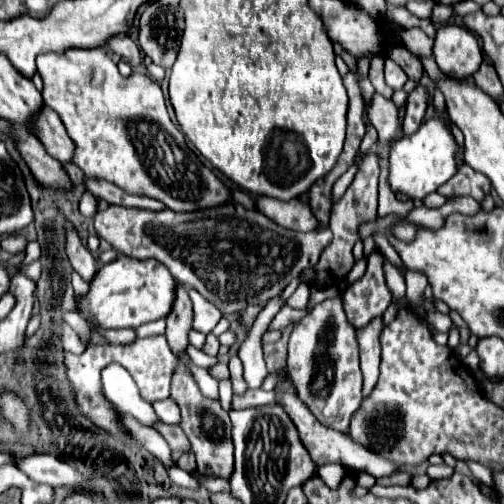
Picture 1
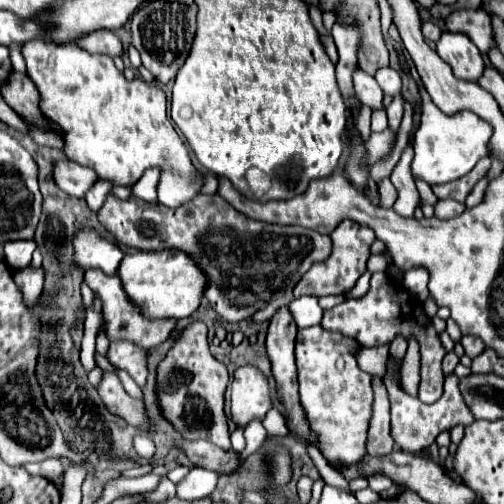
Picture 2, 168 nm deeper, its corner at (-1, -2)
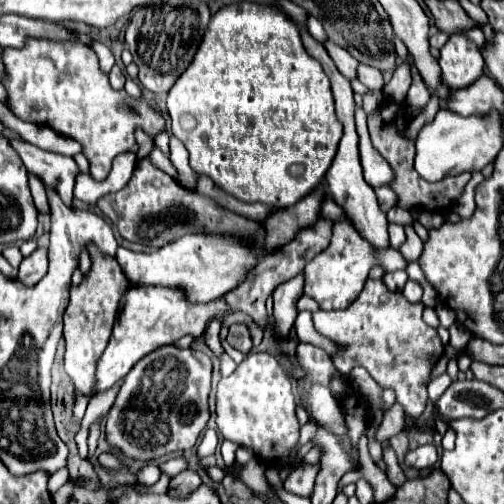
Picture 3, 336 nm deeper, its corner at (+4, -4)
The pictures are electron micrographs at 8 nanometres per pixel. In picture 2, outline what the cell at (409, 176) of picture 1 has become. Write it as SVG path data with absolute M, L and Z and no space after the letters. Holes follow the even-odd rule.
M408 54L406 56L407 62L411 66L411 75L421 92L421 100L423 100L423 116L421 116L421 126L415 134L415 158L411 164L413 176L425 180L427 184L453 182L453 180L465 176L481 158L489 156L489 138L493 134L491 124L471 112L461 112L461 114L453 114L453 116L439 112L439 108L435 108L435 104L431 102L431 98L423 87L410 56Z

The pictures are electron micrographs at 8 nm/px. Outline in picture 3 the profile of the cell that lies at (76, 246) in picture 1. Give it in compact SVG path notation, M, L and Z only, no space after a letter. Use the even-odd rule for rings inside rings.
M130 286L120 300L120 310L114 322L108 348L98 360L98 372L96 372L98 392L104 392L112 384L116 384L146 354L166 344L174 344L178 338L186 334L198 338L206 326L206 318L210 318L216 312L224 312L224 310L228 310L228 306L220 300L190 306L184 300L180 290L168 290L162 286Z

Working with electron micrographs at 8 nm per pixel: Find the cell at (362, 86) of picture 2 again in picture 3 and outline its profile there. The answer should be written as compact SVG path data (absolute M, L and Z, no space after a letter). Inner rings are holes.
M326 40L324 46L326 46L330 58L334 60L336 68L338 68L348 80L356 80L356 78L358 78L358 72L356 72L356 68L358 68L358 60L352 58L344 48L338 48L336 44L332 44L330 40Z

